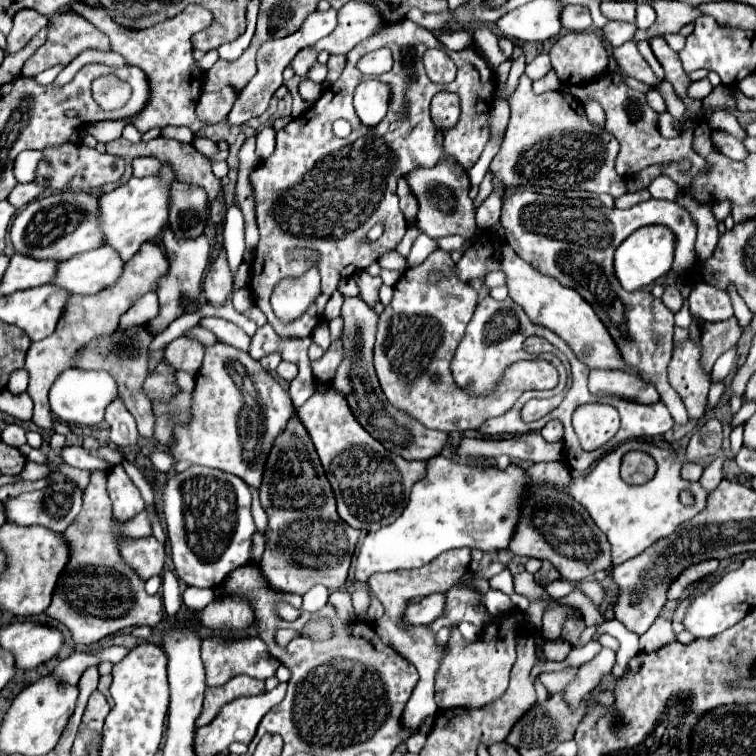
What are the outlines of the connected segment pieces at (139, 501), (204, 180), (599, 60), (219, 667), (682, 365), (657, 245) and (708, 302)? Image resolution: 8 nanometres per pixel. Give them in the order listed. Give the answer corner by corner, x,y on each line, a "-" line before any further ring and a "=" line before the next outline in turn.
122,465
108,471
108,493
112,499
112,515
118,523
130,521
144,509
144,499
=
158,137
158,139
152,139
152,141
148,141
148,143
130,143
130,141
126,141
126,139
116,139
116,141
112,141
112,143
108,143
106,145
106,151
108,153
112,153
112,155
120,155
124,161
126,161
126,173
124,173
124,177
120,179
120,183
126,183
130,177
132,177
132,167
130,167
130,163
132,163
132,159
134,157
156,157
156,159
160,159
160,161
166,161
166,163
170,163
170,167
172,167
172,171
176,173
176,179
178,181
182,181
182,183
190,183
190,185
198,185
198,187
202,187
206,193
208,193
208,211
210,211
210,205
212,205
212,201
216,199
216,195
218,195
218,191
220,191
220,179
216,179
214,177
214,173
212,173
212,163
210,163
210,159
208,157
204,157
192,143
180,143
180,141
174,141
174,139
164,139
164,137
=
592,31
560,37
550,49
550,59
564,85
590,83
608,65
606,47
=
206,639
202,643
202,661
206,669
206,687
220,687
236,675
248,673
256,679
268,679
276,673
280,663
270,663
270,653
262,639
240,639
240,641
222,641
=
688,339
674,347
674,355
668,365
668,379
676,393
682,397
688,415
692,419
704,417
710,375
706,375
700,367
700,343
692,343
=
648,225
640,227
636,233
632,233
614,255
614,273
620,285
626,291
636,291
642,287
652,285
656,279
666,275
674,261
674,235
664,225
=
696,283
688,297
688,305
690,305
690,313
700,321
716,323
734,317
730,295
712,285

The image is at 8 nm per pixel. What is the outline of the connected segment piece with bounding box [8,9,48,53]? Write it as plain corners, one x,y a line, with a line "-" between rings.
20,9
14,15
14,27
8,35
8,53
22,49
42,27
48,25
48,19
34,9

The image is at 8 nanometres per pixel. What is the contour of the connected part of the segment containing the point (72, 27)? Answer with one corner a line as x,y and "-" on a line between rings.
68,11
56,13
56,15
50,17
46,43
42,47
38,47
34,51
34,55
28,59
30,73
36,75
36,73
44,71
48,67
54,67
54,65
68,65
68,63
72,63
86,49
110,51
110,41
108,41
108,37
104,37
104,33
100,33
100,29
96,29
92,23
84,21
84,17
80,17
78,13
68,13

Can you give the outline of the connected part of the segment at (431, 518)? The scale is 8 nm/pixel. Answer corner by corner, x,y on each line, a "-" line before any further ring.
440,455
426,463
428,473
412,487
402,515
362,539
354,571
358,583
368,583
370,575
378,571
422,567
440,553
458,547
476,547
482,551
508,547
518,523
522,493
530,485
524,469
518,465
510,465
506,471
496,467
464,467

